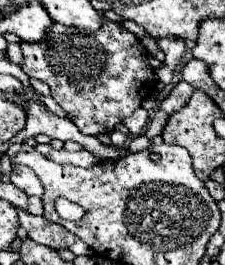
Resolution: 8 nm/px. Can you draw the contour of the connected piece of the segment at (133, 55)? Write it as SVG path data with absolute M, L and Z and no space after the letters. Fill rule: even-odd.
M104 20L104 24L106 28L98 30L96 34L84 34L80 30L54 24L46 42L22 42L22 52L24 52L22 70L32 78L44 80L52 90L52 98L66 110L72 122L84 134L90 136L112 132L116 124L132 116L132 112L142 104L146 96L150 96L152 86L156 84L154 70L148 64L148 56L146 56L148 52L140 44L140 40L118 22Z

